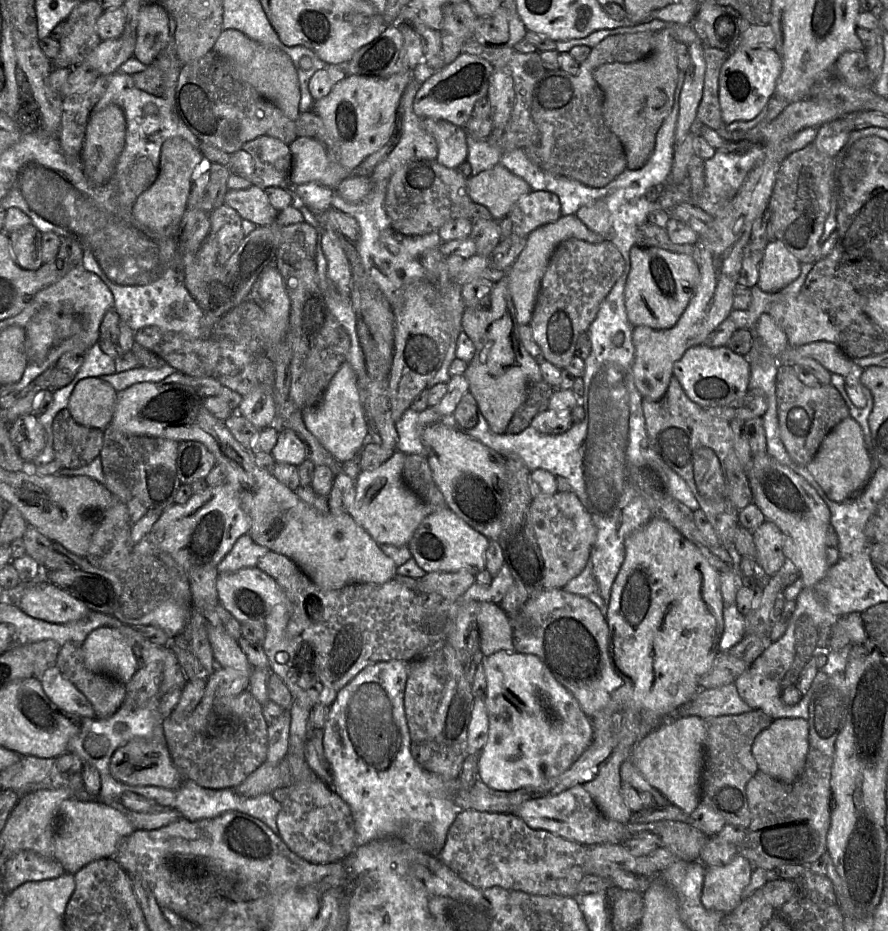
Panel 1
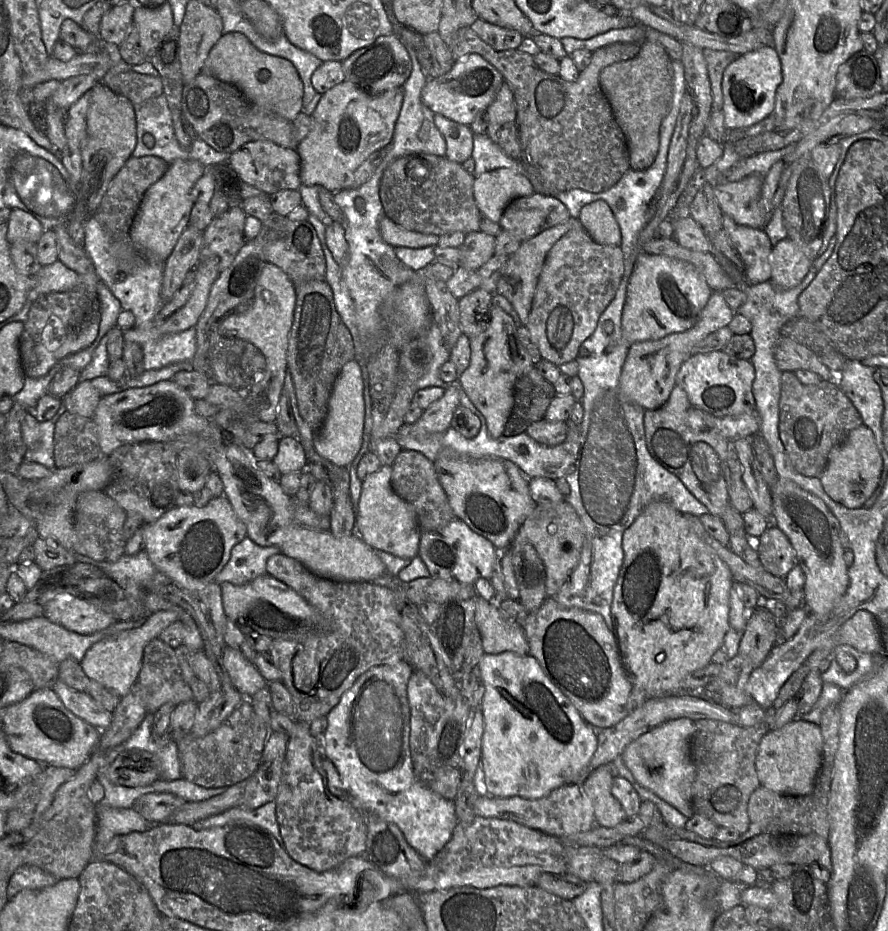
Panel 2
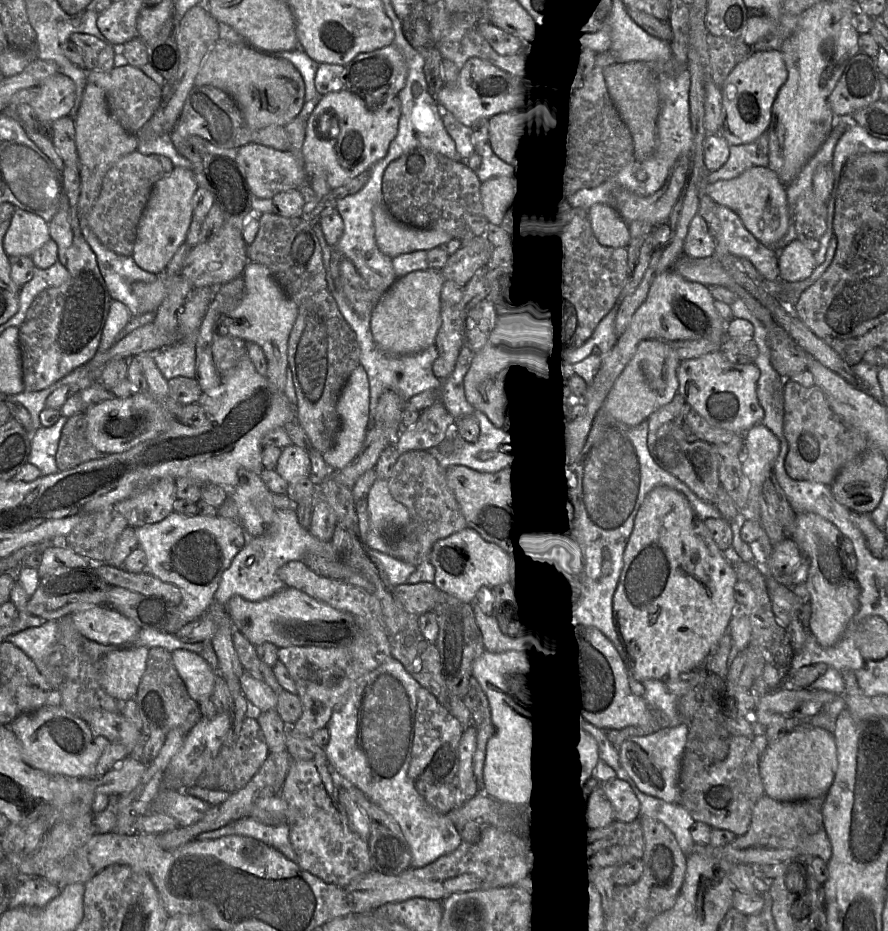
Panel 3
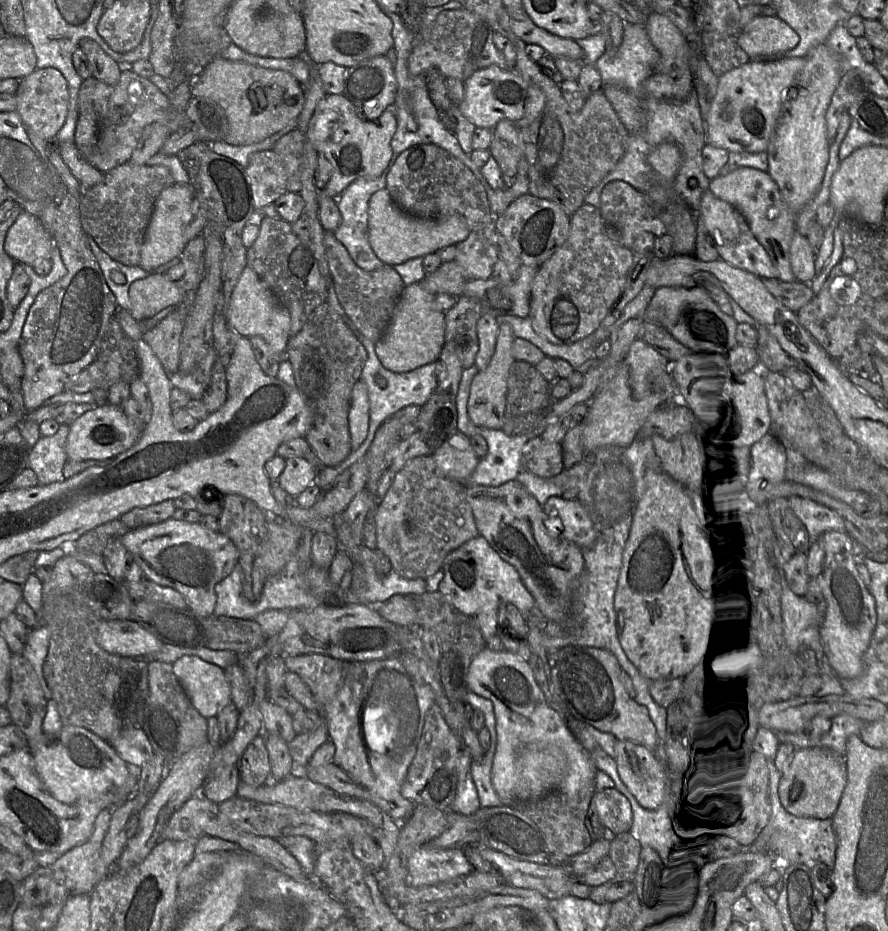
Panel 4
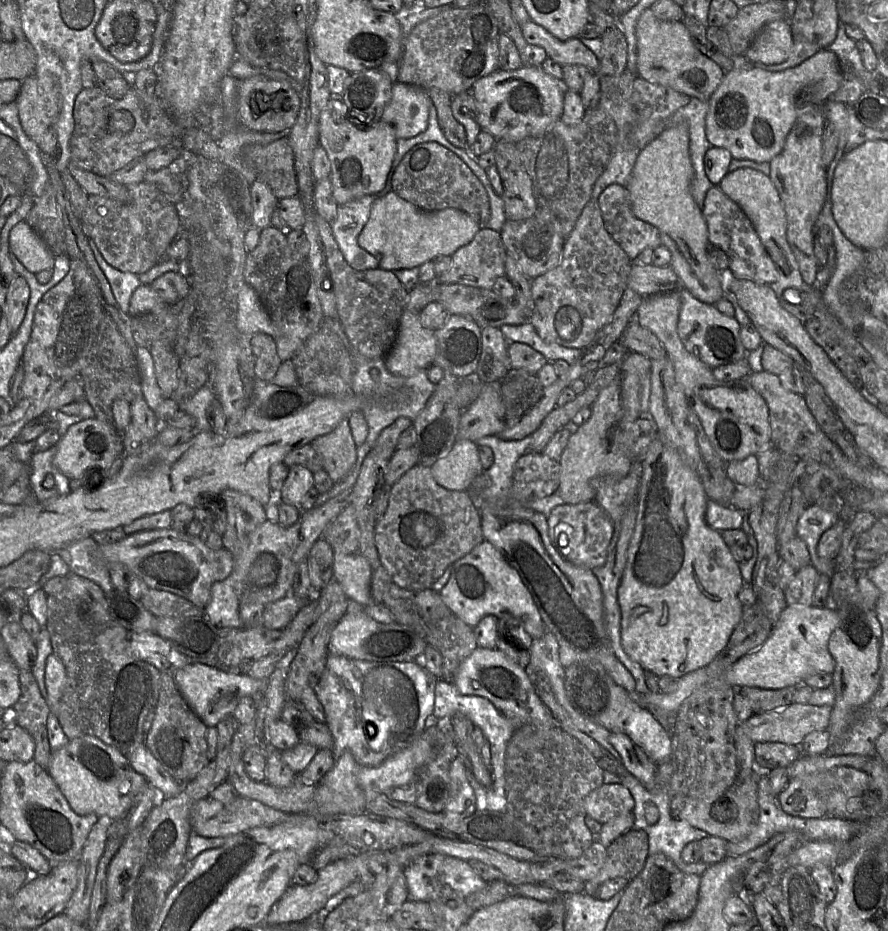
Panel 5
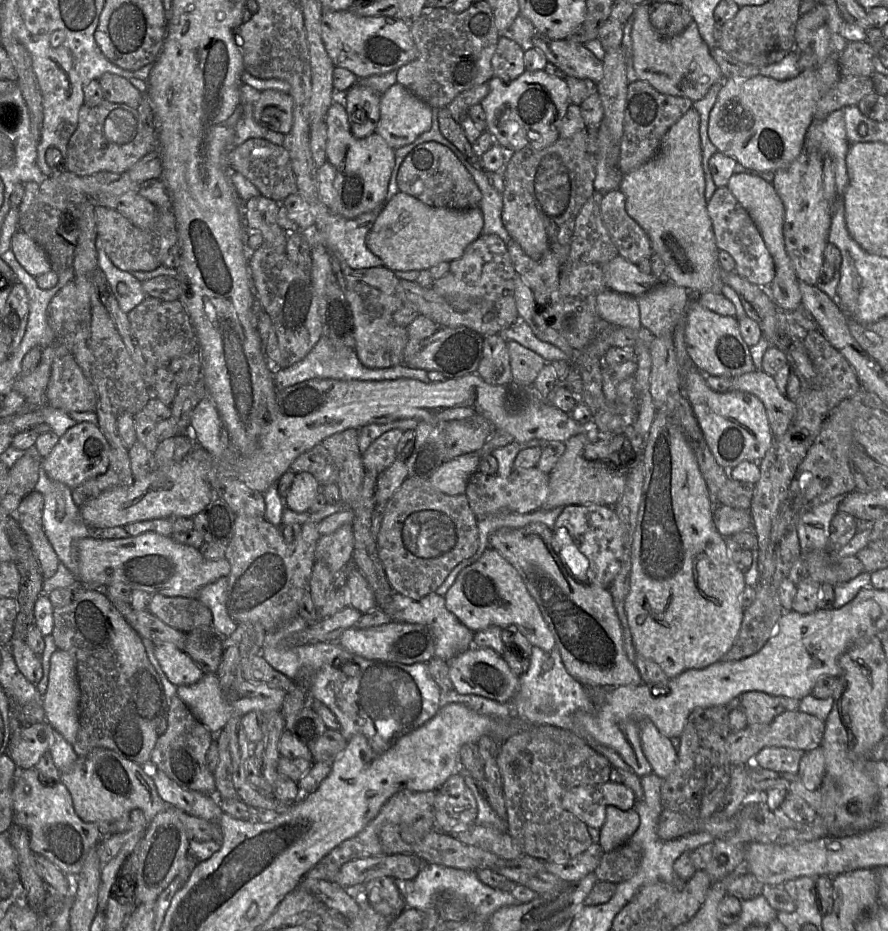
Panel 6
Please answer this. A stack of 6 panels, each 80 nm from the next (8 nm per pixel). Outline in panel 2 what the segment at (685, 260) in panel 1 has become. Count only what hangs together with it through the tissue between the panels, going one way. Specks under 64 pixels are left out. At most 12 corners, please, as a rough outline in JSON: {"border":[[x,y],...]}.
{"border":[[638,253],[625,342],[692,328],[711,293],[692,264]]}

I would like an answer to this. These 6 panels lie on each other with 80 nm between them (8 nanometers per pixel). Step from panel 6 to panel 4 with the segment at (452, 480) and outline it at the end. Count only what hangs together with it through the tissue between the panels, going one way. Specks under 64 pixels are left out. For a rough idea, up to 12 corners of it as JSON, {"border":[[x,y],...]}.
{"border":[[453,433],[432,456],[462,484],[479,462],[470,438]]}

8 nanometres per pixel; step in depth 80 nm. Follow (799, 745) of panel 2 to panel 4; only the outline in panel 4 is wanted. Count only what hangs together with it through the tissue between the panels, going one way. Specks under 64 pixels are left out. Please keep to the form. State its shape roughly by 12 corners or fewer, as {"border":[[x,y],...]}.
{"border":[[796,748],[778,785],[795,816],[831,818],[843,754]]}

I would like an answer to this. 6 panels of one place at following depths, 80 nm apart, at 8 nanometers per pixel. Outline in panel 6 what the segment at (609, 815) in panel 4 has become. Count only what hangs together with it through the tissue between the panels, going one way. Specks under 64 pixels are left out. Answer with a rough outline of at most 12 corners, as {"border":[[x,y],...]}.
{"border":[[608,781],[568,789],[562,806],[601,829],[606,808],[633,808],[633,791]]}

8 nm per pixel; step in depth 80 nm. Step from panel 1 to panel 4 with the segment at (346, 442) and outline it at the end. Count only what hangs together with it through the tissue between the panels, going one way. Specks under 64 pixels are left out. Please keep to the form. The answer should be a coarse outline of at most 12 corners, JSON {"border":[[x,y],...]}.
{"border":[[359,379],[348,412],[351,450],[366,439],[369,427],[367,385]]}

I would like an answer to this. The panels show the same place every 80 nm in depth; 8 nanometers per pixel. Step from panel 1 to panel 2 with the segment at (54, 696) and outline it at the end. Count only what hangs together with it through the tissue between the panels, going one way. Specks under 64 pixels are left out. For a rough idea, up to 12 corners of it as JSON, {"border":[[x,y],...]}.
{"border":[[57,680],[51,689],[78,718],[99,730],[112,712]]}

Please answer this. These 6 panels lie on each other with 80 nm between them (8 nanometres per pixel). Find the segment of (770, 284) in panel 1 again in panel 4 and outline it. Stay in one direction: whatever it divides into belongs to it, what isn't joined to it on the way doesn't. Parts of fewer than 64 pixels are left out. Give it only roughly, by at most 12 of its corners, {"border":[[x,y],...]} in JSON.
{"border":[[795,231],[791,269],[797,281],[815,274],[816,255],[808,239]]}

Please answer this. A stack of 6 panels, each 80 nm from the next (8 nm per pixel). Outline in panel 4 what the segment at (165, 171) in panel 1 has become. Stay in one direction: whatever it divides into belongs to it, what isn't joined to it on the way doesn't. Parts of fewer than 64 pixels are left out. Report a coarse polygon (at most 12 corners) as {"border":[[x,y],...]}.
{"border":[[190,183],[159,194],[141,248],[150,273],[181,255]]}

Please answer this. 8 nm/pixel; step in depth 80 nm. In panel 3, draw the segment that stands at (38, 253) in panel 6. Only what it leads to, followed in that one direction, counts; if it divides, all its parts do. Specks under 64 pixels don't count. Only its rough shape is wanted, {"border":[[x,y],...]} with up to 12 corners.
{"border":[[15,209],[3,247],[32,256],[50,238],[44,219]]}

